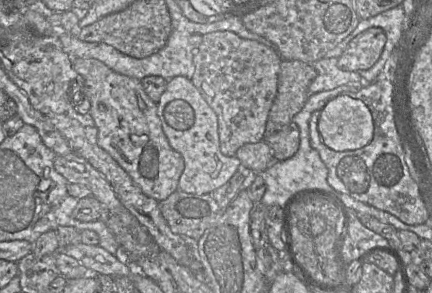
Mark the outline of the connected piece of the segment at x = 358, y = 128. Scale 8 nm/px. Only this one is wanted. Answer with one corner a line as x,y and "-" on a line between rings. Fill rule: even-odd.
339,95
320,111
318,131
328,148
336,152
352,151
372,141
374,121
364,102

